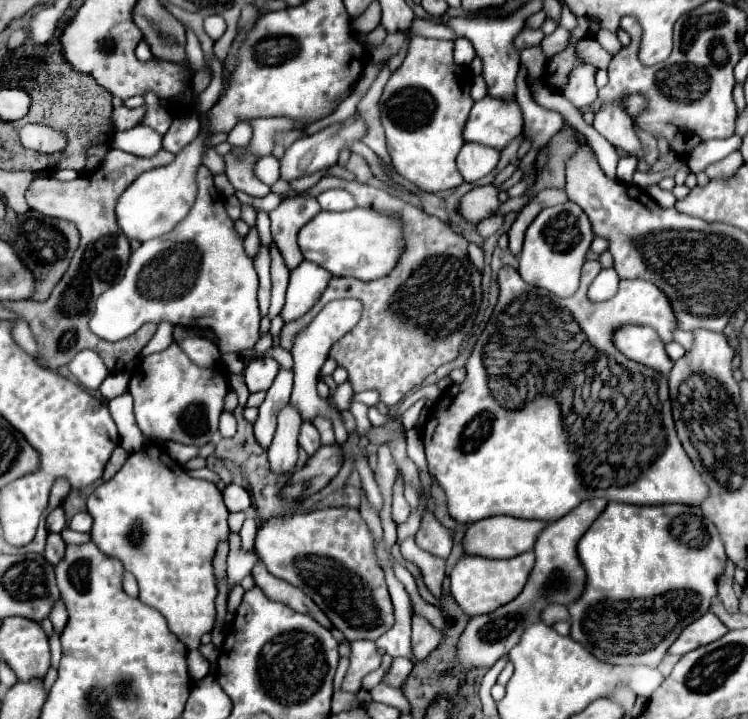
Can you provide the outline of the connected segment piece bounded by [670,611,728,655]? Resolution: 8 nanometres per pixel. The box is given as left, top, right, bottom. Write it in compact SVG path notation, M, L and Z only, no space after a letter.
M708 611L706 615L696 619L692 625L688 625L680 633L680 637L670 647L670 653L686 655L688 651L692 651L692 649L696 649L700 645L708 645L708 643L720 639L726 633L728 633L728 627L714 613Z

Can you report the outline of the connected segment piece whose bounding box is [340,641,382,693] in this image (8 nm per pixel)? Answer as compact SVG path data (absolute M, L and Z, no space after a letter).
M352 641L350 643L350 667L348 673L342 681L342 691L348 693L358 693L360 691L360 681L364 675L378 669L382 663L382 657L376 649L374 643L370 641Z

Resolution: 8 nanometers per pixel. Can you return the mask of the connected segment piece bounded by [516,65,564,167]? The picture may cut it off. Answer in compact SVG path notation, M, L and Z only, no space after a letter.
M526 65L520 67L518 71L518 79L516 79L516 101L524 113L524 125L522 125L522 135L524 139L528 139L532 143L530 151L524 155L522 159L522 167L524 165L534 165L538 151L560 131L560 127L564 125L564 117L556 111L548 111L544 107L540 107L532 95L530 89L526 85Z

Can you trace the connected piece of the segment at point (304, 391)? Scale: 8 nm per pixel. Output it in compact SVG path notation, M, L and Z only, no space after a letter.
M340 299L340 301L330 301L314 319L308 327L304 327L292 341L292 357L294 357L294 391L292 391L292 399L294 403L298 403L300 407L300 415L302 419L314 419L316 415L324 415L328 419L332 419L334 423L334 433L338 439L338 445L344 445L348 441L348 431L342 425L340 413L338 411L330 411L328 403L322 401L316 393L316 383L318 383L318 373L324 365L324 361L328 359L330 347L346 333L354 327L354 323L358 323L362 313L362 305L356 299Z

